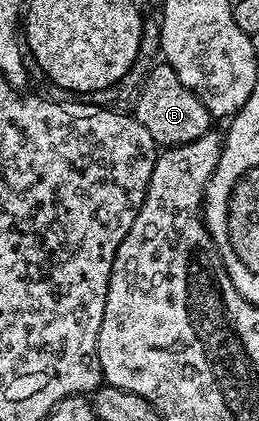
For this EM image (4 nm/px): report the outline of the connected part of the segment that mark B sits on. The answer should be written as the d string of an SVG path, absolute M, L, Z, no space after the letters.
M162 61L159 64L159 67L147 73L132 114L140 121L140 125L144 125L144 129L148 129L148 133L152 133L159 148L188 145L188 141L196 141L196 137L204 137L204 133L211 130L212 116L206 106L184 85L184 81L180 81L169 63Z

